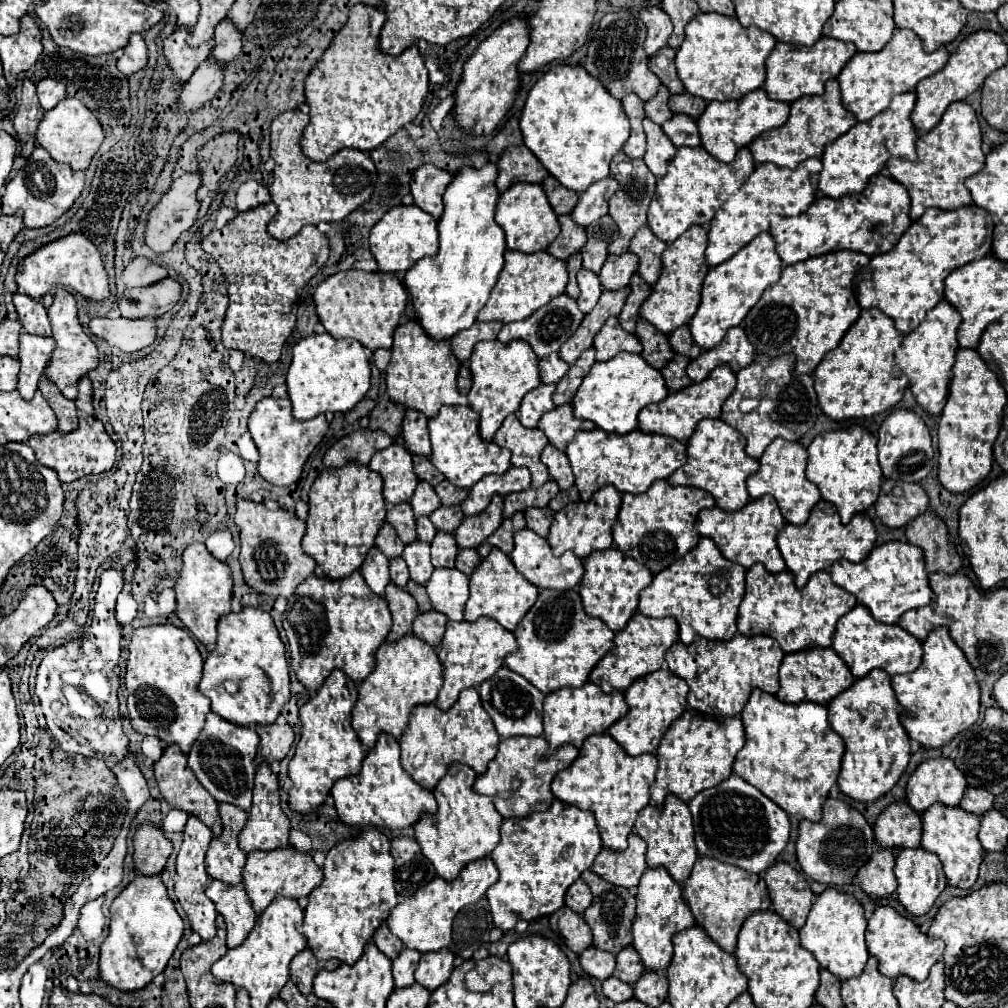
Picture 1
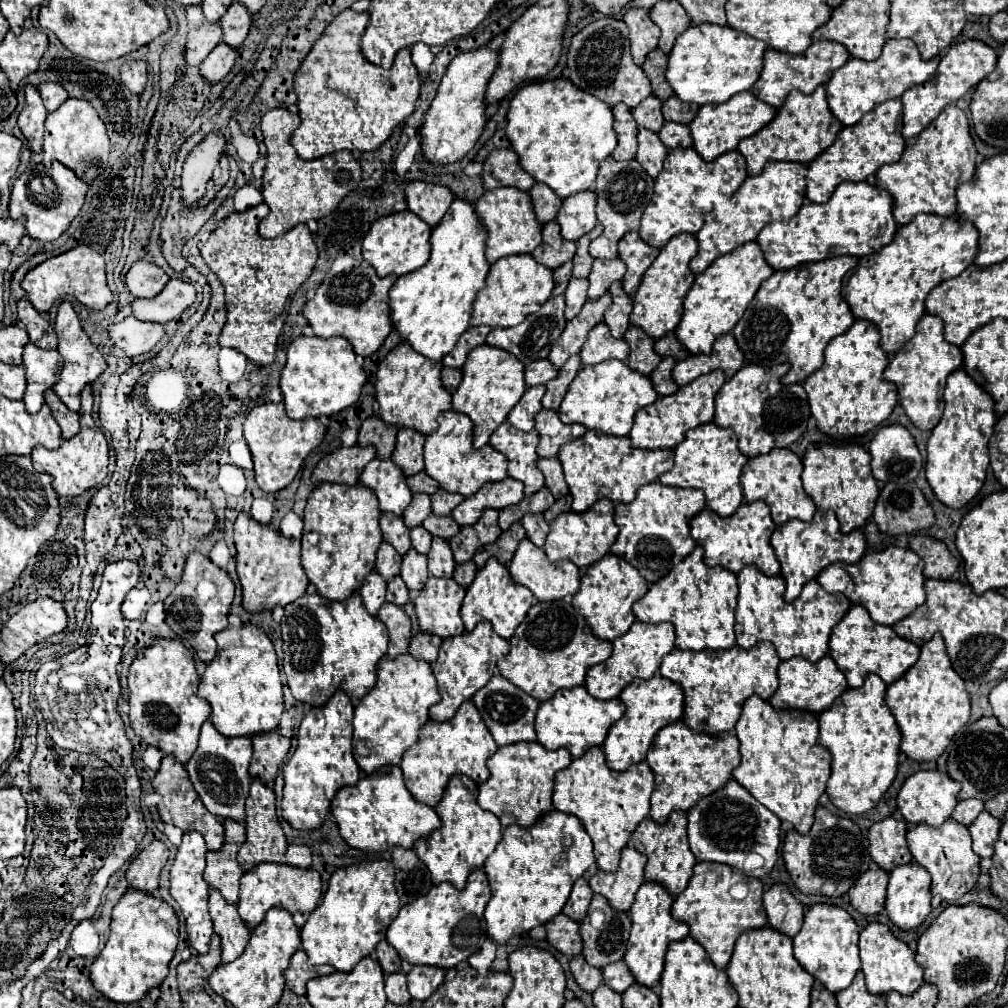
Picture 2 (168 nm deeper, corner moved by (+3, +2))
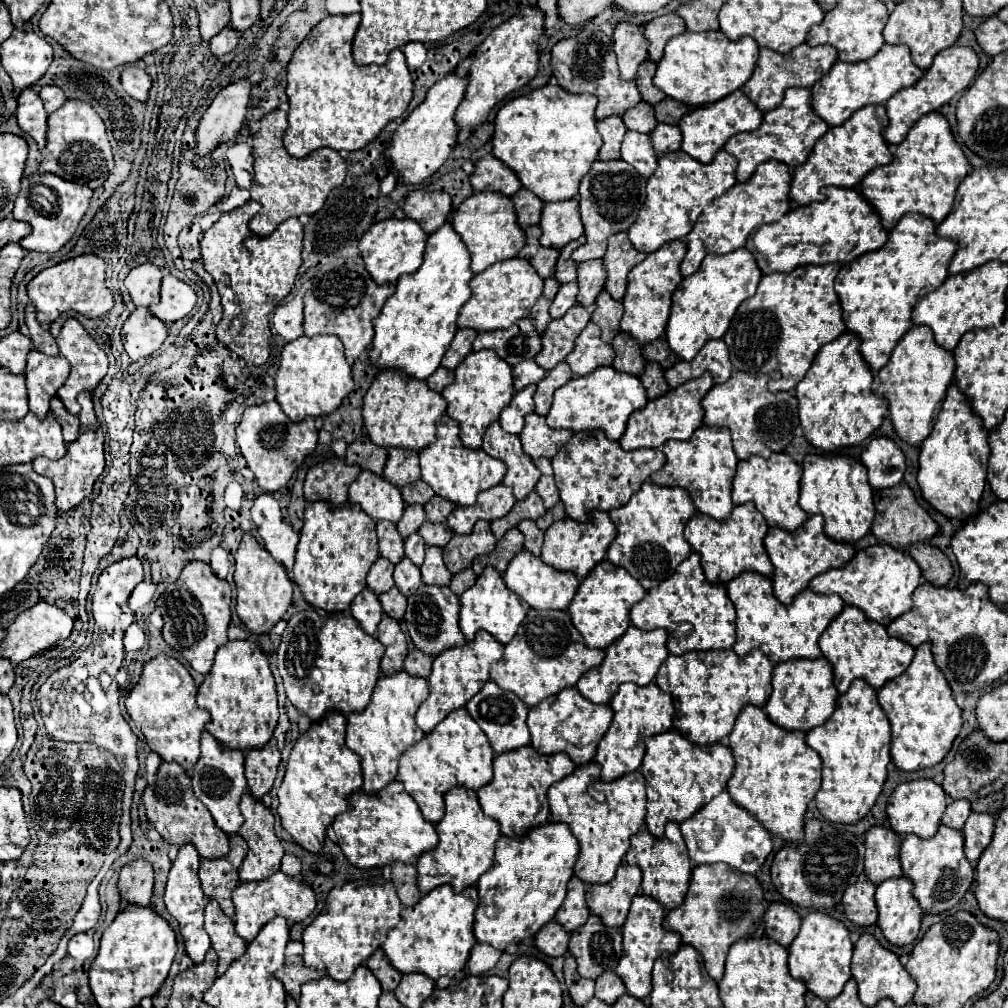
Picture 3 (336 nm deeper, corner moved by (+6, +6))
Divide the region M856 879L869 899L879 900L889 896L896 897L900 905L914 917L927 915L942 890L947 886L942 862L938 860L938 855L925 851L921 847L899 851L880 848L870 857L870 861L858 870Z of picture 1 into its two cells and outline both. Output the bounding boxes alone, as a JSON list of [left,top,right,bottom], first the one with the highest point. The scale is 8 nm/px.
[[894,847,947,917],[856,848,897,899]]

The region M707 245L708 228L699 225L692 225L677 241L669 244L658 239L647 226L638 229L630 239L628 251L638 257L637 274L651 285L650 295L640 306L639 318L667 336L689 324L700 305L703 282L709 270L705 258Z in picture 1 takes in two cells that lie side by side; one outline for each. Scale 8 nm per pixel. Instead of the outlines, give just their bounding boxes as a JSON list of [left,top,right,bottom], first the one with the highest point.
[[639,225,709,336],[628,226,667,285]]

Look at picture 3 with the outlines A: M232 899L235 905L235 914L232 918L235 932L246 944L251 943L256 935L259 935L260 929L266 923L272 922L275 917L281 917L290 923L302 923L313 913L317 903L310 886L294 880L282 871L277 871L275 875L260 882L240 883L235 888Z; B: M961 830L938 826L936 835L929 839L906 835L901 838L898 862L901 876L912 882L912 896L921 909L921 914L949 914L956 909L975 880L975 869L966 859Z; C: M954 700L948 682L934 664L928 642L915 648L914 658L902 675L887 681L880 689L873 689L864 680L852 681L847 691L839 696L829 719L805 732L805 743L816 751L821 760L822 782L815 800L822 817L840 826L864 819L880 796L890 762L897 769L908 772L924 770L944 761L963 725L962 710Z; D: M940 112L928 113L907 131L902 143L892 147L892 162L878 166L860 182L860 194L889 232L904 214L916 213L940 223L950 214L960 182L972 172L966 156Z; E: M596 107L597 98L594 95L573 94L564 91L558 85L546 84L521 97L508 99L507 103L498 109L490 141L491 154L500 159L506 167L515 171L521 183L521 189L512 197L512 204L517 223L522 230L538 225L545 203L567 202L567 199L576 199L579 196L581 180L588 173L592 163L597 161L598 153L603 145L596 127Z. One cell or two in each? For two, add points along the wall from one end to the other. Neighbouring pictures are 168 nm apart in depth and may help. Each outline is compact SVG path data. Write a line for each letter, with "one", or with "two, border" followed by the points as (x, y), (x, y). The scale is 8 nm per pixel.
A: one
B: one
C: two, border (877, 690), (877, 703), (883, 710), (890, 727), (889, 757), (891, 761)
D: one
E: two, border (521, 188), (527, 188), (545, 202)

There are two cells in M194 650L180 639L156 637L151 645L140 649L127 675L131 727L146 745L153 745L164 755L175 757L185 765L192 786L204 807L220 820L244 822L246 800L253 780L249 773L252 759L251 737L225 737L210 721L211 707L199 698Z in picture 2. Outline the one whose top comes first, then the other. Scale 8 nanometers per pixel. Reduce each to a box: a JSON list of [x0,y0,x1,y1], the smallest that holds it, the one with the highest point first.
[[127,637,210,765],[185,718,253,822]]

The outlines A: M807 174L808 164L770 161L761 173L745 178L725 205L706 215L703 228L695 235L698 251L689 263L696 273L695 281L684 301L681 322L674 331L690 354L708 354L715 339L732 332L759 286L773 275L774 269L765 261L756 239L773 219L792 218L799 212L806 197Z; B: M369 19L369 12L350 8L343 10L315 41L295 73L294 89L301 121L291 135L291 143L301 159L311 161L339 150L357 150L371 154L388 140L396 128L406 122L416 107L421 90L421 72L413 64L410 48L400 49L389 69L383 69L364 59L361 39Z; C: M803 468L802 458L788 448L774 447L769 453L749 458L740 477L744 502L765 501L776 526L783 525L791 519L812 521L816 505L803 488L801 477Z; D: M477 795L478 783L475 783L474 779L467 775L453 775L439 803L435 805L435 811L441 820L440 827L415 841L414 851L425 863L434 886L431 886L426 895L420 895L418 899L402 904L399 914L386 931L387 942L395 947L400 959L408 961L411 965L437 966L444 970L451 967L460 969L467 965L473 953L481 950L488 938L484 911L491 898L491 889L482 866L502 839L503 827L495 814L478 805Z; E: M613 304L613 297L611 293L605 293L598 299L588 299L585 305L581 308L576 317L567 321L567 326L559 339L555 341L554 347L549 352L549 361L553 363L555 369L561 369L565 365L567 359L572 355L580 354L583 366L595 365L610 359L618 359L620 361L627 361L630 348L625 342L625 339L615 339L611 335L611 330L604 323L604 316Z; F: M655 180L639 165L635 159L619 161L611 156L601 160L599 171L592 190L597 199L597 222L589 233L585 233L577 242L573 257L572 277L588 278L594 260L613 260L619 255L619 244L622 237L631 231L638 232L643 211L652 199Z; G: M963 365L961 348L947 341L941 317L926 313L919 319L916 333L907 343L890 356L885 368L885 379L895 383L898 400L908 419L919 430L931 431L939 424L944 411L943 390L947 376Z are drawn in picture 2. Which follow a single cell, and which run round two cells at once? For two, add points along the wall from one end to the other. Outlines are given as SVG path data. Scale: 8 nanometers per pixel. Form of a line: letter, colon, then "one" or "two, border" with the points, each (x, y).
A: two, border (755, 240), (747, 241), (723, 254), (696, 274)
B: one
C: one
D: two, border (481, 868), (475, 868), (467, 876), (465, 884), (461, 889), (445, 881), (434, 884)
E: two, border (603, 322), (599, 322), (588, 333), (580, 348), (580, 353)
F: two, border (598, 224), (602, 227), (602, 232), (588, 246), (589, 253), (594, 259)
G: one

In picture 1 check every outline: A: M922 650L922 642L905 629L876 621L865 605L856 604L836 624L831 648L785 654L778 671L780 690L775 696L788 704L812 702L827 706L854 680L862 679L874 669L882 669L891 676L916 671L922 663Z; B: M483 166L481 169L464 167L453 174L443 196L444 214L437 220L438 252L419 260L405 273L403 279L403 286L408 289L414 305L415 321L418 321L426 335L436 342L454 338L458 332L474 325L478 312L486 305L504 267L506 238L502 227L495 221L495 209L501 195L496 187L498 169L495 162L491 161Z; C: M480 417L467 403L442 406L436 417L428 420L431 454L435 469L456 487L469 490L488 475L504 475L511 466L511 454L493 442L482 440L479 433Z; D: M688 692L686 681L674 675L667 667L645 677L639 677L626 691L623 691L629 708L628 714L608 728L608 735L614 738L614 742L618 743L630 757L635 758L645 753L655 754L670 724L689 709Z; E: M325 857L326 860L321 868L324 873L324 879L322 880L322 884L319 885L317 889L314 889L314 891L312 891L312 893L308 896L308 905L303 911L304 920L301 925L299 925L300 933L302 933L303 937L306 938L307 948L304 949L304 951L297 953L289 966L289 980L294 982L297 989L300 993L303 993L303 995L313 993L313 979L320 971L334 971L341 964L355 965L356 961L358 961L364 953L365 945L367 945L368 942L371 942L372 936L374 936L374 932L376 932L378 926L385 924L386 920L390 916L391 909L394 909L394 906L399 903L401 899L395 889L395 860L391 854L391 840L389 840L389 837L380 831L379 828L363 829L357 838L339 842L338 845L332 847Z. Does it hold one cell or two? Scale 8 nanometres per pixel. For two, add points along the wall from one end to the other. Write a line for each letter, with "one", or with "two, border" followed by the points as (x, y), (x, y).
A: two, border (830, 648), (842, 659), (855, 679)
B: one
C: one
D: one
E: two, border (307, 948), (318, 959), (334, 958), (341, 963)

